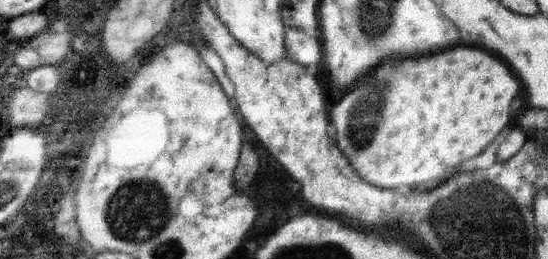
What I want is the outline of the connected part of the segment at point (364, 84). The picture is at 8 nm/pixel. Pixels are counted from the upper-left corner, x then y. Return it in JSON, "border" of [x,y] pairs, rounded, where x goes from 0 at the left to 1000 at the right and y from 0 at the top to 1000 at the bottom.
{"border":[[[836,170],[783,220],[710,228],[666,290],[666,305],[655,305],[651,336],[635,347],[599,444],[611,490],[615,568],[659,691],[695,730],[754,730],[757,714],[808,691],[823,660],[834,668],[843,622],[872,602],[911,537],[934,479],[929,405],[947,359],[951,305],[896,212],[903,208]]]}

